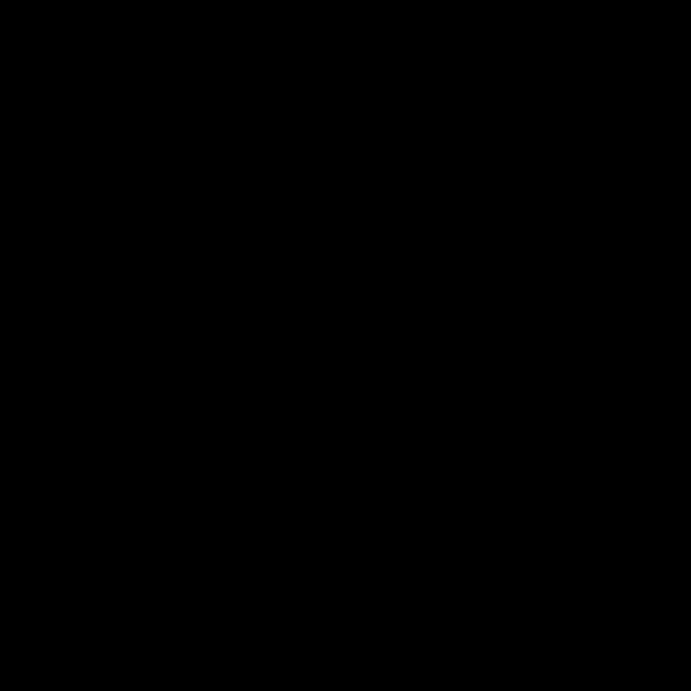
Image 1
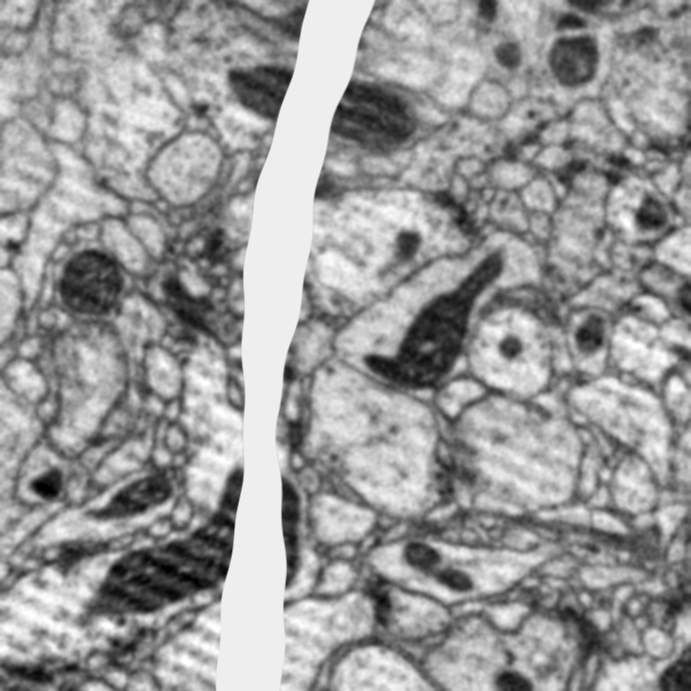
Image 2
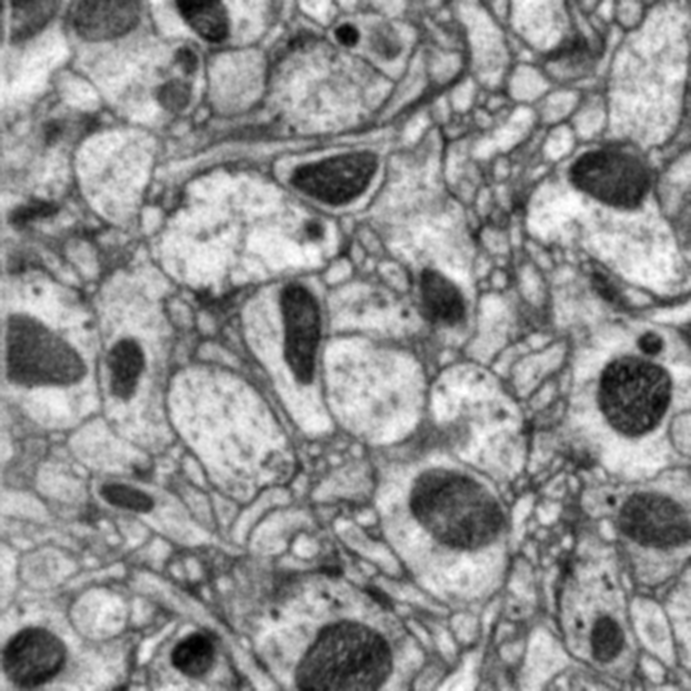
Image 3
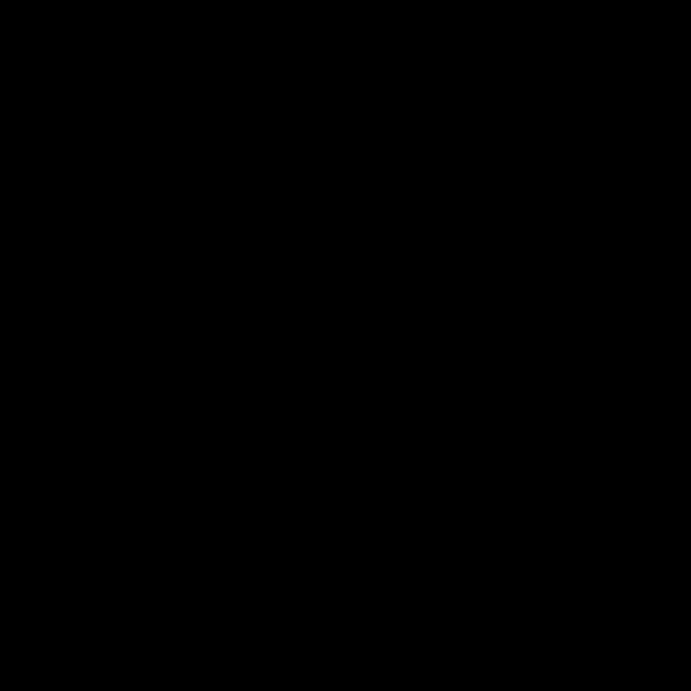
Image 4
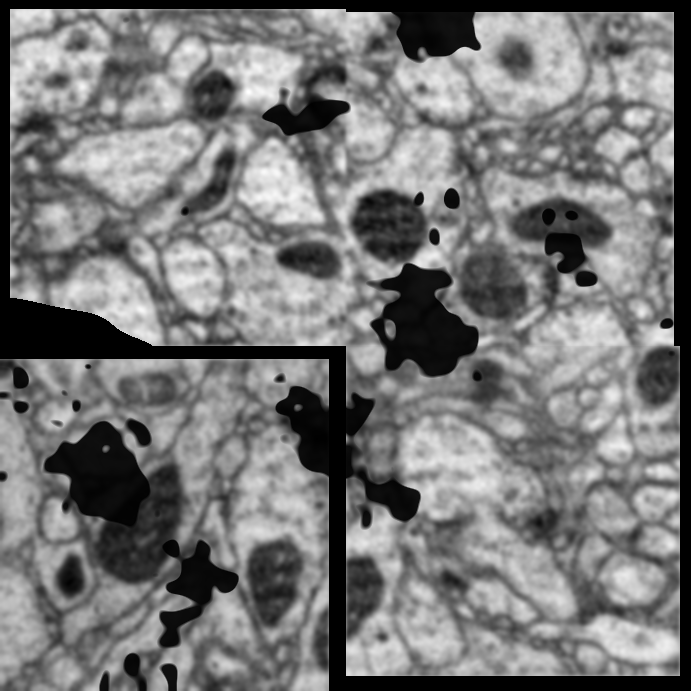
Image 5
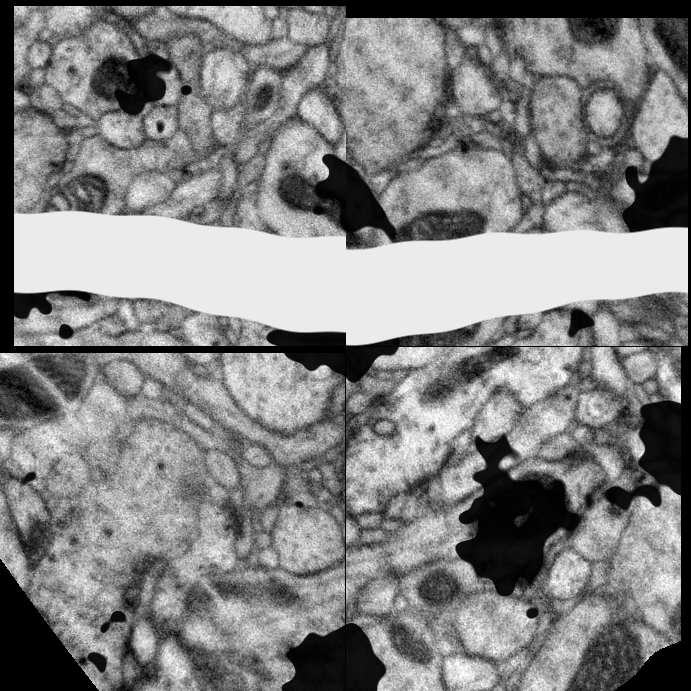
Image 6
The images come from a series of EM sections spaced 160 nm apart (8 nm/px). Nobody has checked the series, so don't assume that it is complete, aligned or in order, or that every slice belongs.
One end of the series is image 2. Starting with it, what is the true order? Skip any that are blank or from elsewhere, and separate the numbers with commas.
2, 6, 5, 3

